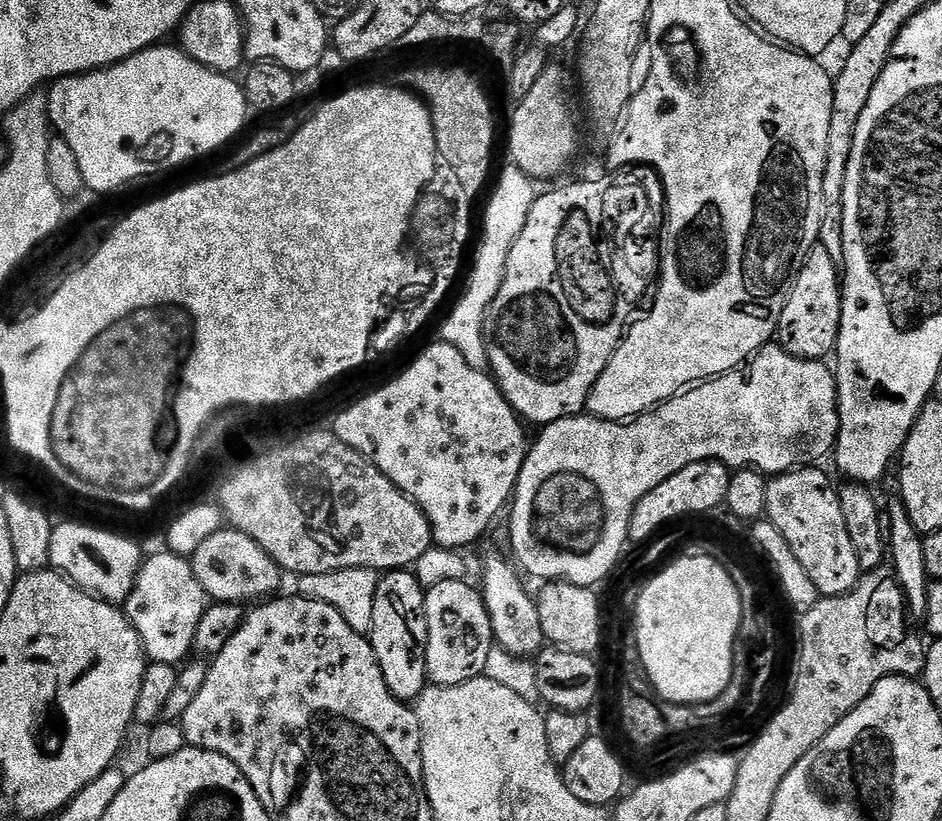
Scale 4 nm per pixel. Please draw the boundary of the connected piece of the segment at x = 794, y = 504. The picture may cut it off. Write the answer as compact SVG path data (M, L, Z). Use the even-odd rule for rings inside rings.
M801 466L791 472L781 472L767 481L766 504L763 515L778 526L782 538L790 542L794 558L802 562L802 570L820 592L821 597L841 596L851 592L860 581L861 570L854 542L846 531L842 518L840 493L837 485L820 469L820 466Z

